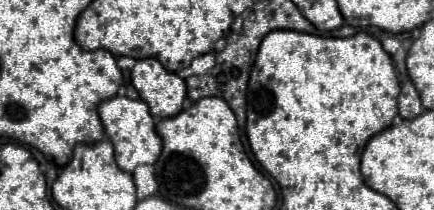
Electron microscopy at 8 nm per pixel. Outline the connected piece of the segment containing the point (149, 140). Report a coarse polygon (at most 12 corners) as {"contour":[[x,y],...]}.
{"contour":[[143,100],[99,104],[123,172],[155,164],[161,138]]}

